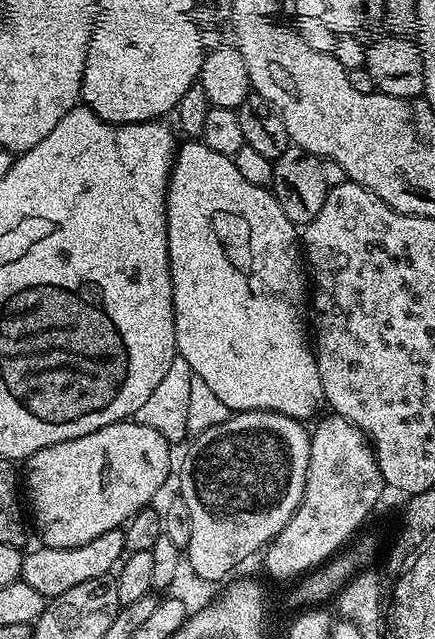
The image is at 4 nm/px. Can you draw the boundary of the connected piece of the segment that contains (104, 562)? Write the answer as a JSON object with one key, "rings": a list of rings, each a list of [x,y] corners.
{"rings":[[[119,530],[101,534],[101,538],[93,538],[93,542],[85,542],[85,546],[38,547],[24,555],[21,579],[29,586],[33,586],[33,590],[48,598],[65,594],[65,590],[70,590],[80,582],[89,582],[89,578],[108,575],[125,556],[124,535]]]}

